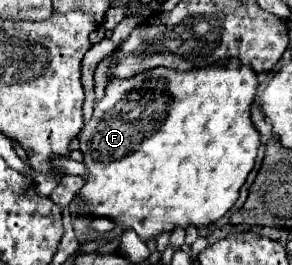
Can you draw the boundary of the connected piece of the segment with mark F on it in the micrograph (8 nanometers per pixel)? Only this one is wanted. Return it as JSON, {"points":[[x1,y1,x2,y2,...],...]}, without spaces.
{"points":[[232,60,228,66,224,68,202,68,202,70,190,70,190,72,176,72,176,70,168,70,168,68,154,68,148,72,142,72,134,78,128,80,112,80,106,86,106,94,104,98,94,106,94,114,90,118,88,124,84,124,84,128,80,130,78,142,80,142,80,152,84,154,84,166,88,168,88,176,84,186,78,192,78,200,80,200,80,208,76,210,78,216,92,216,92,218,110,218,112,222,116,222,122,230,134,230,142,242,148,242,152,238,156,238,162,232,172,232,174,228,188,228,188,226,210,226,216,220,220,220,238,200,238,192,242,188,242,184,246,182,250,170,254,168,254,160,258,154,258,146,260,146,260,134,256,132,256,128,252,126,250,120,250,104,254,100,254,92,258,86,258,78,256,72,252,72,250,68,242,68,238,60]]}

